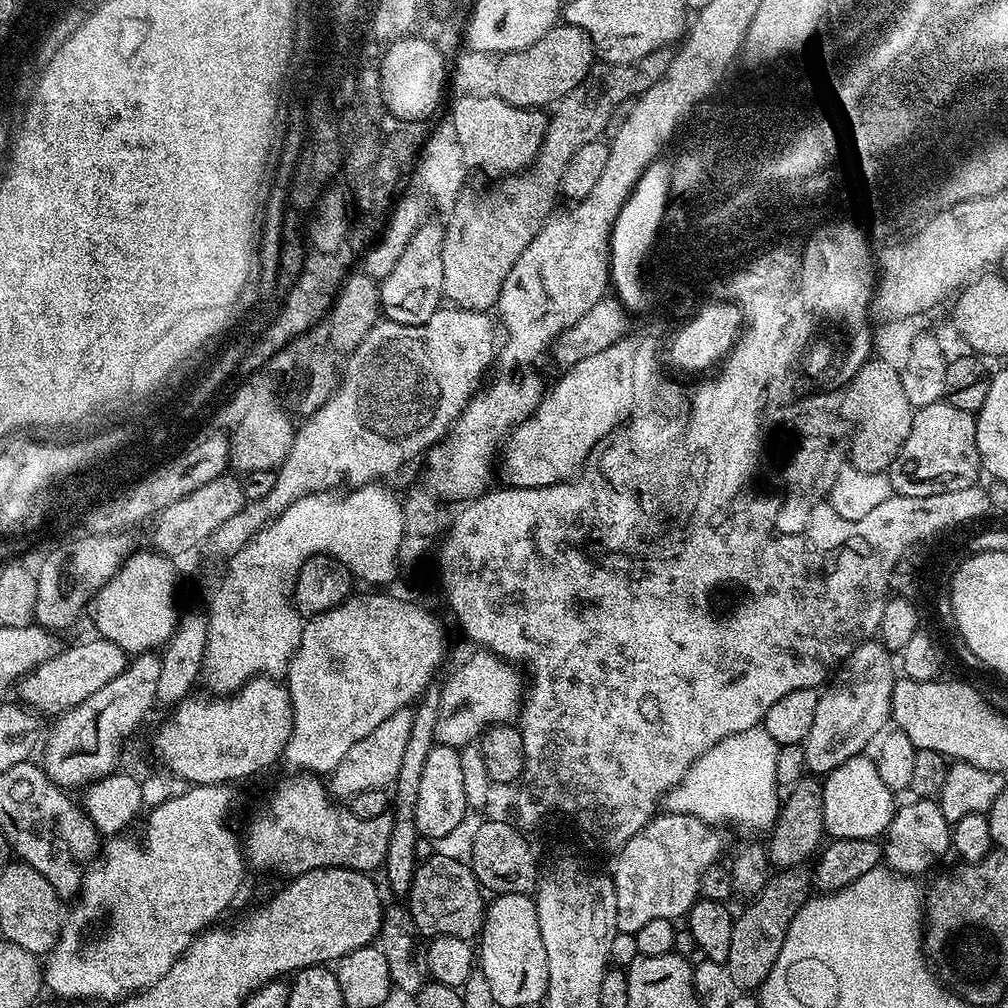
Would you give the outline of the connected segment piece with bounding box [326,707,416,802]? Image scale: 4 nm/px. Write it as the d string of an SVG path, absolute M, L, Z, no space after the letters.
M411 707L399 708L386 722L375 730L370 730L362 742L354 742L350 750L346 750L346 758L338 762L336 769L330 773L326 787L333 797L340 802L350 802L358 794L366 790L387 789L400 776L404 768L404 759L408 756L408 743L412 740L412 731L416 728L416 716Z

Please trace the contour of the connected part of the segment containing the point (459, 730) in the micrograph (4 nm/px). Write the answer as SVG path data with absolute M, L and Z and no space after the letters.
M483 650L469 658L446 682L434 722L434 740L455 748L479 739L491 724L511 723L519 717L524 697L524 684L511 665Z

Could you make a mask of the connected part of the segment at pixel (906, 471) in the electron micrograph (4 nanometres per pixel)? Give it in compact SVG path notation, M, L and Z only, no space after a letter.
M946 402L915 409L910 434L886 475L898 496L926 498L930 494L950 494L950 490L977 487L982 465L976 445L975 415Z

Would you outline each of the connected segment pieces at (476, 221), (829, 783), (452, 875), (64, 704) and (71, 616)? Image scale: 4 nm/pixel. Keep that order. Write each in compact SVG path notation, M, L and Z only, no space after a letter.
M605 63L593 67L587 78L555 105L556 113L551 113L547 121L544 145L536 155L534 167L525 174L518 174L501 181L499 183L501 185L489 196L480 196L477 200L465 199L447 217L442 246L442 282L444 296L452 299L449 301L455 307L465 308L467 312L488 312L499 305L502 282L506 282L506 274L510 274L514 262L518 262L520 255L527 250L530 242L553 215L552 207L555 206L556 198L558 199L558 193L561 191L563 172L575 152L591 140L600 140L604 136L604 127L610 122L614 110L623 100L639 97L640 93L653 84L653 77L643 76L638 69L636 66Z
M861 754L842 762L823 777L824 831L832 840L870 840L887 833L888 823L896 815L898 807L894 793L878 774L878 766L867 754Z
M433 854L413 874L412 888L406 895L406 907L421 937L449 936L472 942L484 927L486 899L483 895L485 893L465 861L463 864L452 856Z
M103 638L84 640L73 648L57 651L56 655L42 662L35 670L21 676L18 681L21 705L27 706L33 713L49 712L52 718L62 712L69 712L78 702L90 698L90 694L102 690L106 682L118 678L128 667L130 660L117 644Z
M95 534L80 539L69 539L62 543L64 545L61 548L53 547L48 563L40 565L35 573L37 594L34 620L39 627L47 630L68 628L79 618L80 611L89 607L89 597L110 579L125 555L124 544L116 536L119 535Z

